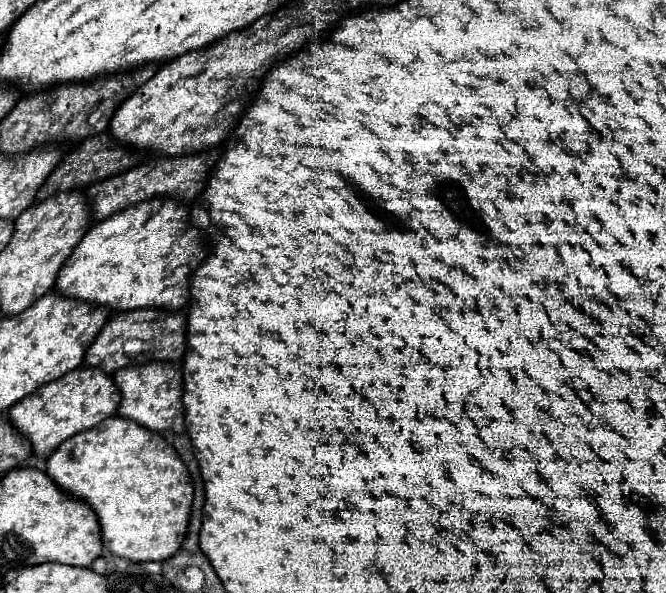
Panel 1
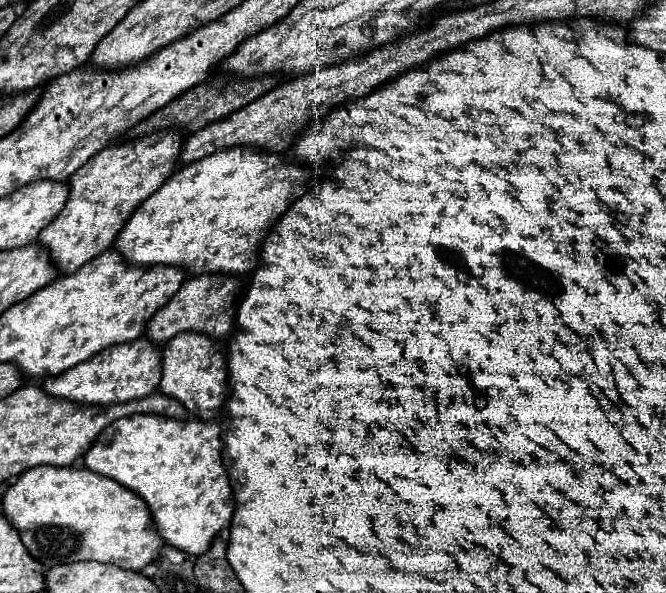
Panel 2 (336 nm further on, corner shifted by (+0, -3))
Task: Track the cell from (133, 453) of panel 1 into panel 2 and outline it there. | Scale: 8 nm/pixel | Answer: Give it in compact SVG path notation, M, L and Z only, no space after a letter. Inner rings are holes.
M132 414L114 420L98 434L84 454L84 464L140 496L148 504L158 536L168 546L200 556L210 548L214 534L230 526L234 510L220 448L220 422L178 422L156 414Z

